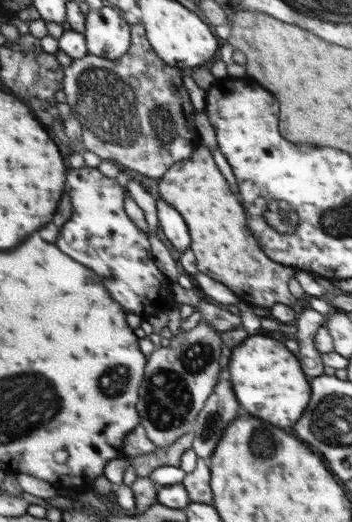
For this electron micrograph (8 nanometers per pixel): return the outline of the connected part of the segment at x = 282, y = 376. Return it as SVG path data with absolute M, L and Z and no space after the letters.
M248 336L242 340L242 344L232 348L226 370L230 372L230 384L238 404L248 414L264 418L264 422L272 422L272 426L292 426L308 404L310 390L298 360L272 338Z

